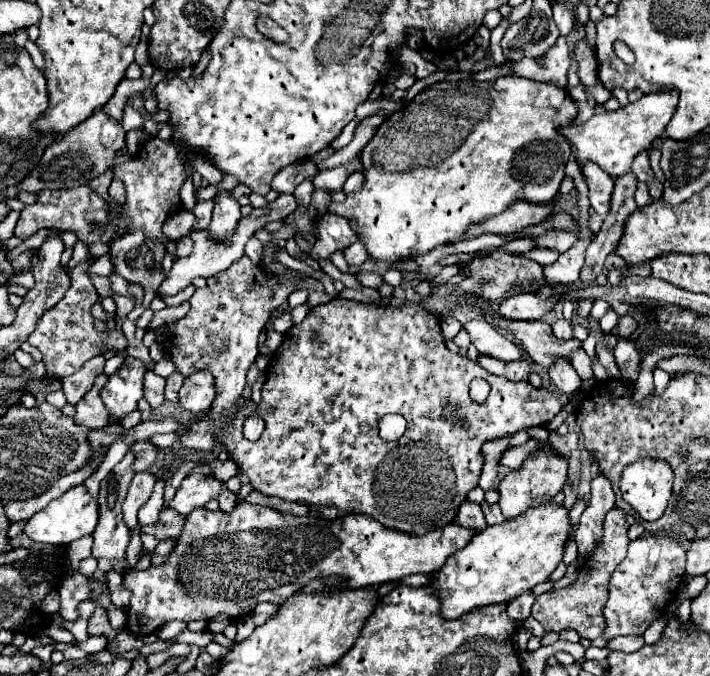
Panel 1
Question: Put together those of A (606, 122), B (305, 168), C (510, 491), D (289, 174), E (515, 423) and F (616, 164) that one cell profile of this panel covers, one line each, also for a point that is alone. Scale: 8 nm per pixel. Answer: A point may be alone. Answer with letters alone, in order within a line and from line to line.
A F
B D
C
E

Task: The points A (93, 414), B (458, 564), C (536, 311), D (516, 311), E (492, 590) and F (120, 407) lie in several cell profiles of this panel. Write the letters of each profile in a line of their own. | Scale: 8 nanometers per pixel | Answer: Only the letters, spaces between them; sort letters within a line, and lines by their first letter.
A
B E
C D
F

